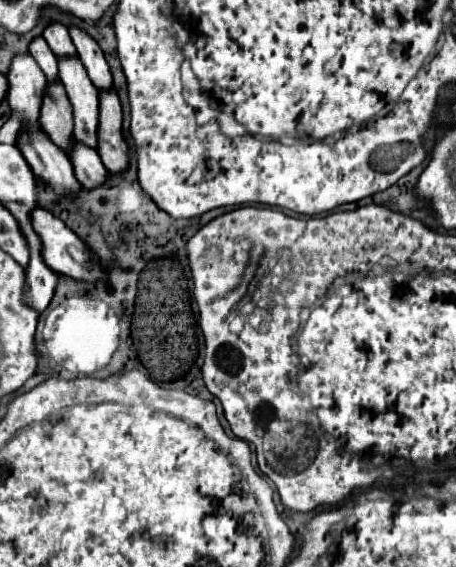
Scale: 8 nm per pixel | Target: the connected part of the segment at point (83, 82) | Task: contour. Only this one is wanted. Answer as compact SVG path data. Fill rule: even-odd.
M57 60L59 80L63 82L73 106L73 136L91 148L97 146L97 88L89 80L81 60Z

